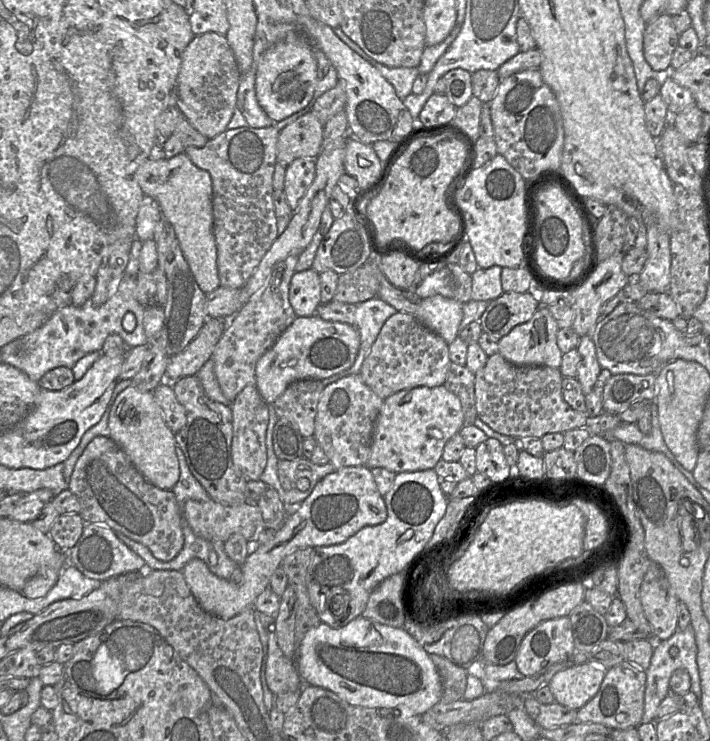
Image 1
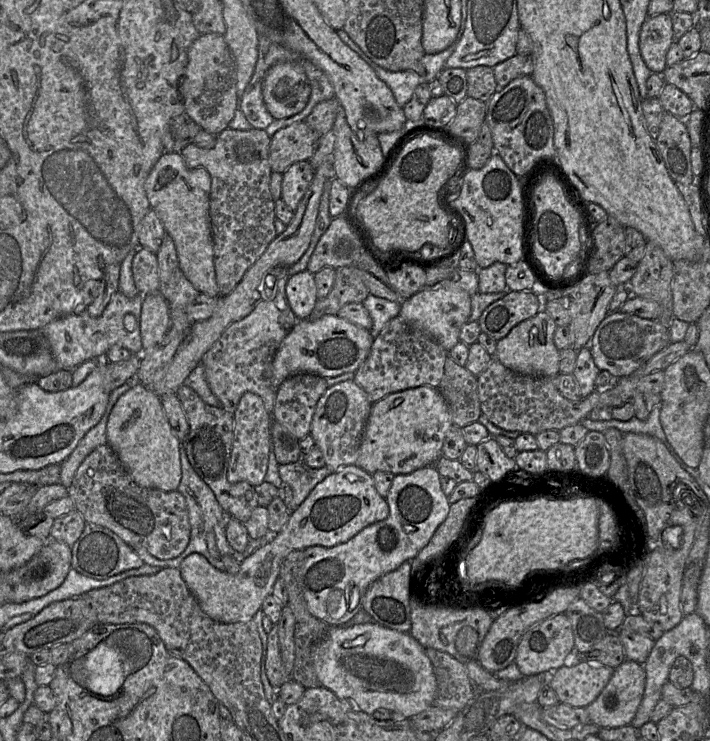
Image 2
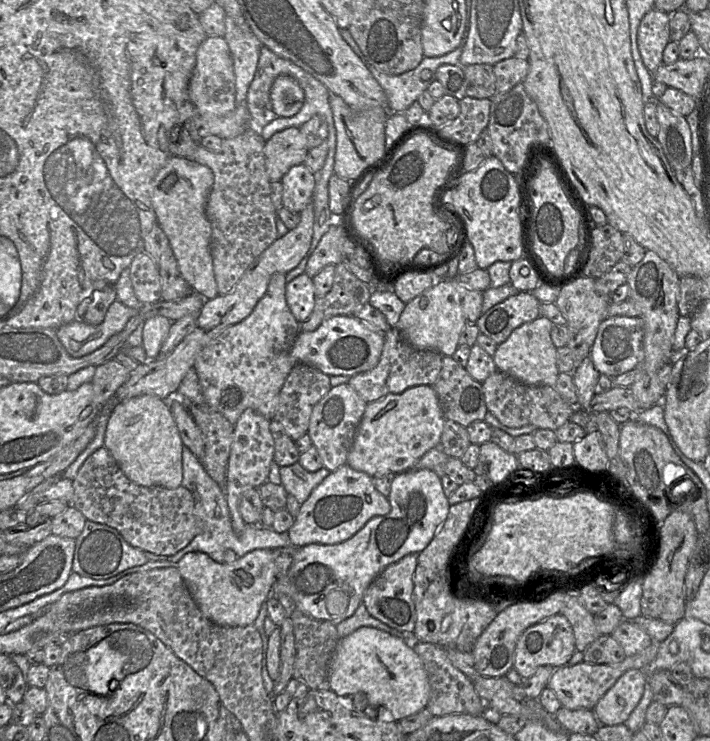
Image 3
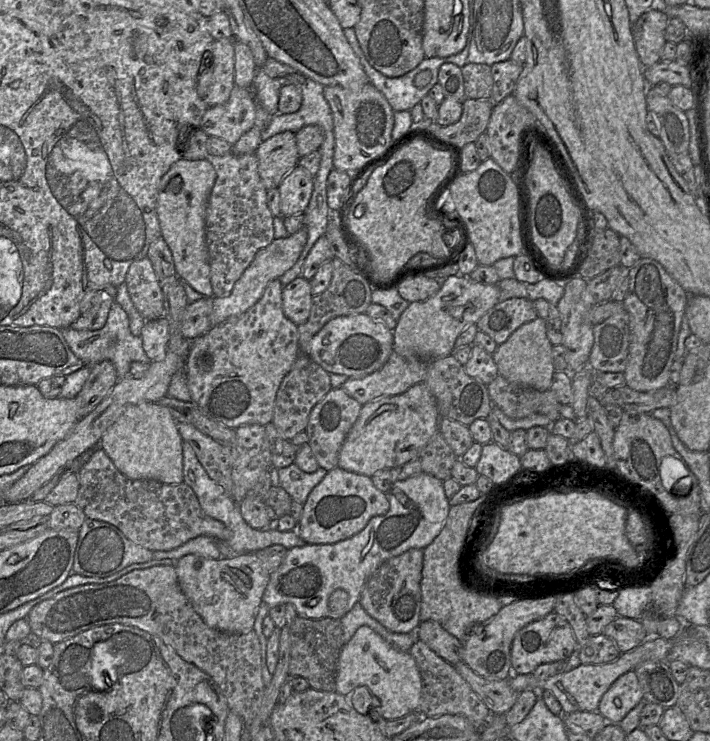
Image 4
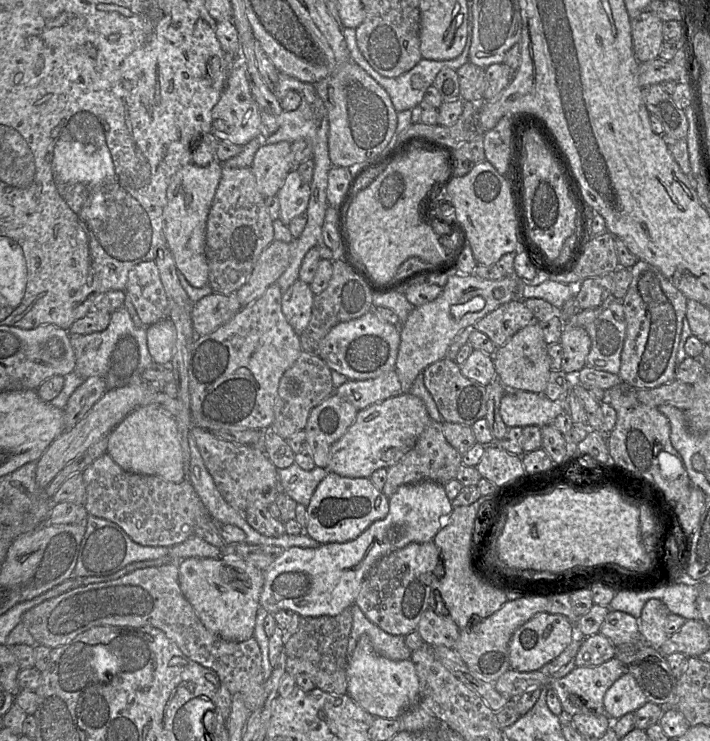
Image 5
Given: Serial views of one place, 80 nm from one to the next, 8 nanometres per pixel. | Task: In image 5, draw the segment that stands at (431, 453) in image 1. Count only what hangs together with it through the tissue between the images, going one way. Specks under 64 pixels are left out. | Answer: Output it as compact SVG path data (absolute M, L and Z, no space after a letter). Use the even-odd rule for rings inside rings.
M409 392L372 404L358 411L354 423L332 445L326 470L342 477L369 478L376 470L389 468L408 453L429 419L424 402Z

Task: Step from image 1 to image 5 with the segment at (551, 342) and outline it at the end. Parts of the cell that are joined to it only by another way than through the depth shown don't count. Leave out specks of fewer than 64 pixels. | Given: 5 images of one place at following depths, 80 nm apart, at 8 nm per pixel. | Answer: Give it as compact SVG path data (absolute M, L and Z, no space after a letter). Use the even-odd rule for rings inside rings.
M539 321L530 323L515 333L493 355L494 367L498 378L506 388L521 389L534 393L544 393L551 372L549 345L543 338Z

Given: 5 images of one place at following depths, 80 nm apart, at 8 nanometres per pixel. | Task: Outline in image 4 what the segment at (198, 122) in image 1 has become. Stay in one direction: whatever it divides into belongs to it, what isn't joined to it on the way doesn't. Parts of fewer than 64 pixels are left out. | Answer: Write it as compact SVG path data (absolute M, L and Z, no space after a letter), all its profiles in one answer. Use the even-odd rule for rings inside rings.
M234 38L215 39L201 57L197 93L212 107L227 102L234 85Z

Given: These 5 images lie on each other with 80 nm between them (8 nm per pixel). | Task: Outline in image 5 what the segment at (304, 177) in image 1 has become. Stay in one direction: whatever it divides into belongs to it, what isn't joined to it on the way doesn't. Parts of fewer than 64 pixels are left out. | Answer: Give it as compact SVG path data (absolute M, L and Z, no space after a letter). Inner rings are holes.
M296 168L286 176L277 193L279 219L286 225L293 218L306 211L310 198L310 185L303 180Z

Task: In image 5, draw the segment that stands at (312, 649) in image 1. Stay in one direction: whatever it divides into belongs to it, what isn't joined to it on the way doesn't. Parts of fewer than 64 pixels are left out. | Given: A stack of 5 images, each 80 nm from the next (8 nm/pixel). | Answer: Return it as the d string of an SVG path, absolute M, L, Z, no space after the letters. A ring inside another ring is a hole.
M361 635L349 657L347 694L370 715L398 719L406 710L418 704L419 679L411 659L394 661L378 655L367 635Z

